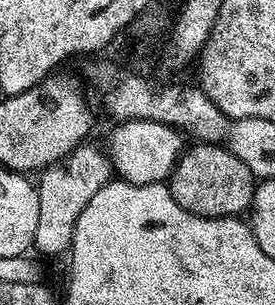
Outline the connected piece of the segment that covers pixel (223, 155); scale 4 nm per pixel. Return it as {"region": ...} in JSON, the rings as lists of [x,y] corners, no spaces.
{"region":[[[195,143],[184,148],[169,178],[171,197],[185,211],[198,217],[234,217],[251,208],[257,178],[229,151],[220,145]]]}

